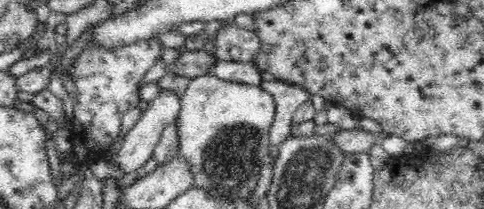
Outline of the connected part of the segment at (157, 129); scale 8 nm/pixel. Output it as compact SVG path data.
M164 90L142 112L138 122L124 136L115 162L122 172L134 173L151 159L167 126L176 122L181 109L181 98L170 90Z

